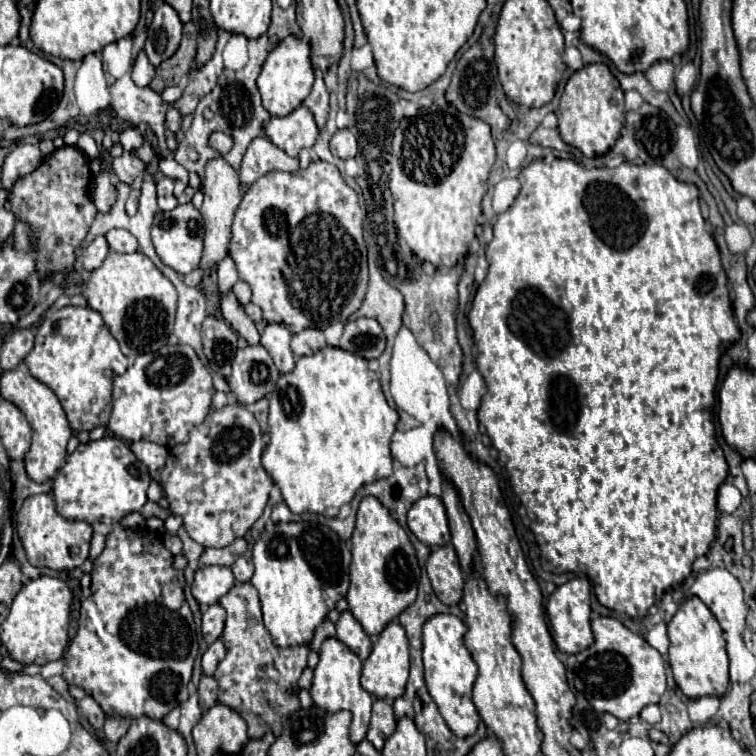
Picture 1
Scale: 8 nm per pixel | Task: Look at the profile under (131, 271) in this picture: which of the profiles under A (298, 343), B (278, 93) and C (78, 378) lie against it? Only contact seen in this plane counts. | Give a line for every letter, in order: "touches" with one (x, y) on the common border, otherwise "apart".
A: apart
B: apart
C: touches (109, 332)

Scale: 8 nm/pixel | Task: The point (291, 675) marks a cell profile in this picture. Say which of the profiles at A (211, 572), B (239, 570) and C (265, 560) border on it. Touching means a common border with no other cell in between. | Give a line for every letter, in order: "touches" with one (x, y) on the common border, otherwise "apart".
A: touches (227, 592)
B: touches (242, 582)
C: touches (265, 626)

